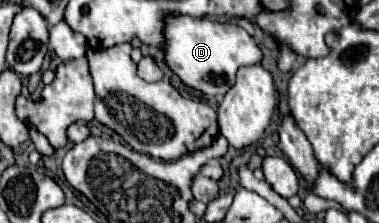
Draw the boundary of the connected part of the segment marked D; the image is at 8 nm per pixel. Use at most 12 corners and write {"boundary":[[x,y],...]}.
{"boundary":[[170,16],[166,62],[224,96],[262,50],[232,22]]}

